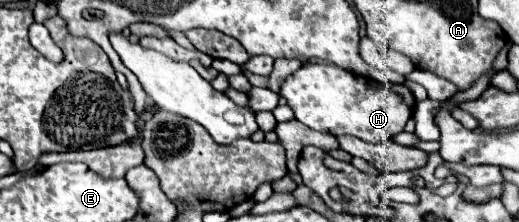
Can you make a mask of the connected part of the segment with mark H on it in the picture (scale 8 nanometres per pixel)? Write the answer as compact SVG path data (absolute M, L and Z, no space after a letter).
M332 64L302 66L284 80L280 94L288 100L296 120L308 128L332 136L356 136L372 144L388 142L400 134L416 104L412 92L404 84L396 84L396 92L392 92L386 84L356 76Z

